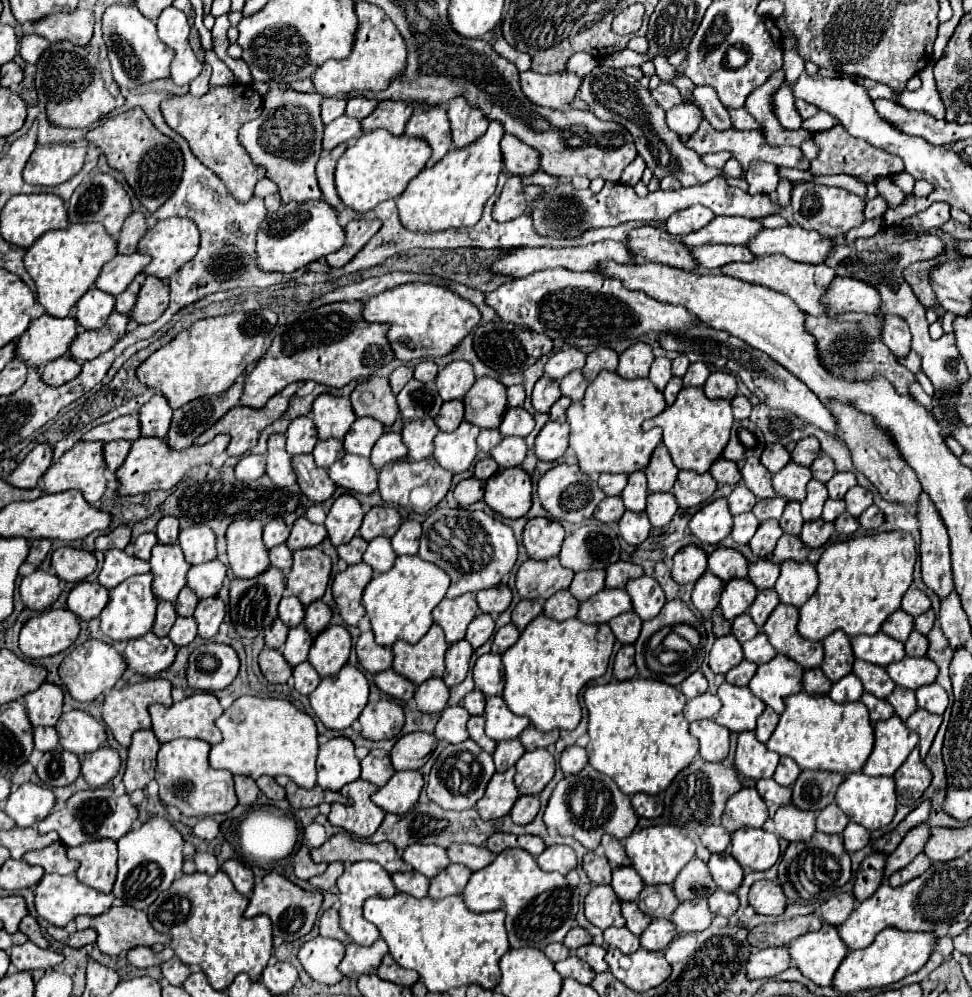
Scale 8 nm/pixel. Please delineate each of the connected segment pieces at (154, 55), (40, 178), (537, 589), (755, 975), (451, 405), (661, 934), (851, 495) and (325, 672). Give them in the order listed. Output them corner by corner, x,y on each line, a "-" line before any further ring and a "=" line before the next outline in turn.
131,4
109,6
101,18
101,30
103,30
105,46
109,50
109,62
113,68
115,82
123,90
137,88
139,84
147,84
151,80
169,78
169,64
171,64
171,56
175,56
175,52
171,52
171,48
167,48
159,40
159,36
155,32
155,22
145,18
137,10
137,6
131,6
=
37,144
23,170
23,180
35,186
57,186
71,180
83,168
83,160
85,148
75,148
73,144
=
559,558
549,560
525,560
517,570
517,590
521,598
547,600
555,592
569,588
575,572
561,566
=
765,948
765,950
751,950
747,962
747,978
761,980
761,978
775,978
783,970
787,970
791,958
787,956
787,948
=
449,400
441,406
441,412
439,416
435,418
437,426
443,430
443,432
453,432
463,420
463,402
461,400
=
653,920
647,930
641,934
641,946
645,950
657,952
657,950
665,950
669,946
669,942
677,936
677,928
671,920
=
855,486
845,494
845,502
847,502
847,512
857,518
863,510
867,510
867,506
873,504
873,494
867,488
=
345,626
325,628
313,642
309,652
309,662
319,672
321,678
335,676
349,660
351,634

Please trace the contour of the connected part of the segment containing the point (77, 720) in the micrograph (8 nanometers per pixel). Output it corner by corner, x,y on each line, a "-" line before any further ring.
71,710
61,714
55,728
59,732
61,746
77,756
89,754
107,744
105,726
83,710

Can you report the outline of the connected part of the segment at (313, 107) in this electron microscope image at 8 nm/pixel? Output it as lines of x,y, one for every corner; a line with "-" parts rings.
269,90
263,112
257,120
247,122
239,130
239,142
251,156
255,166
265,170
265,176
279,186
279,194
285,202
307,202
319,200
321,190
315,176
315,164
321,156
321,140
323,140
323,122
319,114
321,96
315,94
299,94
293,90

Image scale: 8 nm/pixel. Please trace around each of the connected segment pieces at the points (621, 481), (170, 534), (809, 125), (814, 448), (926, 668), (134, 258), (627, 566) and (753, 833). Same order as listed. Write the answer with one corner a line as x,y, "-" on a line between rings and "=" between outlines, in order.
601,474
599,476
599,488
605,492
605,496
619,496
627,484
627,476
623,474
=
163,516
157,524
157,538
161,544
177,544
179,536
179,522
175,516
=
817,112
813,118
803,120
801,128
809,130
809,132
819,132
819,130
829,130
829,128
833,128
833,126
837,126
837,124
839,124
839,120
833,118
831,114
827,114
827,112
=
807,436
807,438
801,438
795,446
795,450
791,452
791,458
793,462
797,464
803,464
803,466
811,466
813,460
821,454
821,448
819,448
819,440
815,436
=
905,656
903,660
893,662
887,668
887,672
889,672
889,676
895,684
917,690
919,686
935,682
939,668
929,658
909,658
909,656
=
139,252
129,254
129,256
115,256
113,260
109,260
103,266
101,274
95,280
95,288
103,290
103,292
107,292
111,296
117,296
131,284
131,280
147,264
149,264
149,256
143,256
=
615,562
607,568
607,588
625,588
627,580
643,576
643,568
631,562
=
739,828
731,834
731,854
745,870
769,870
779,858
777,834
763,828

